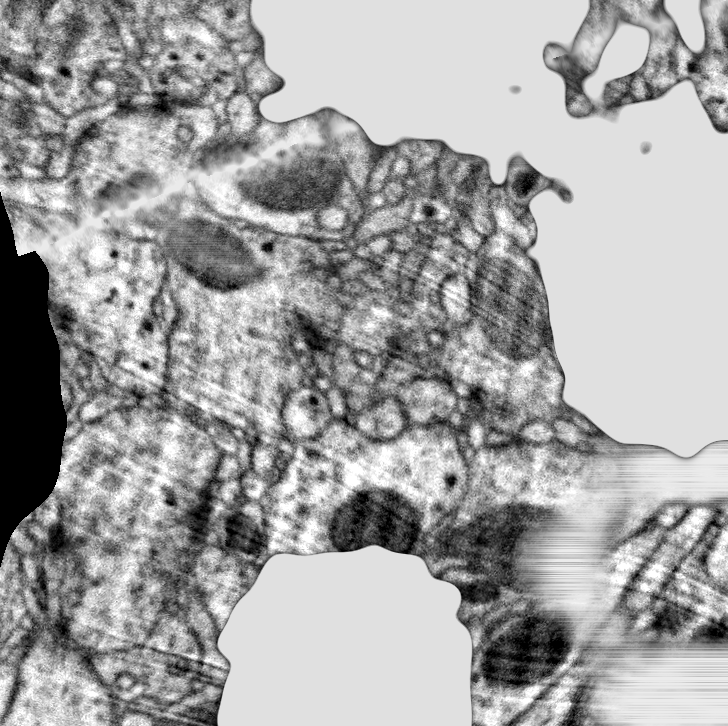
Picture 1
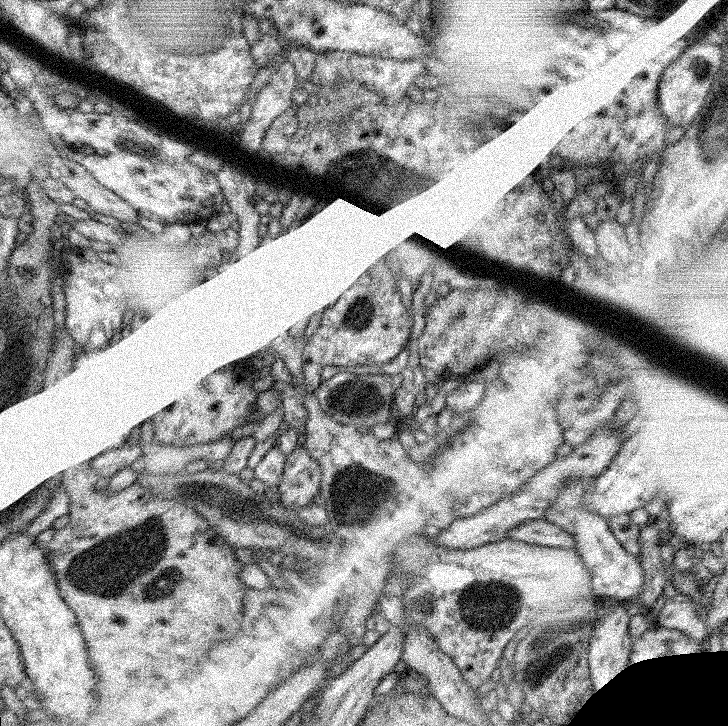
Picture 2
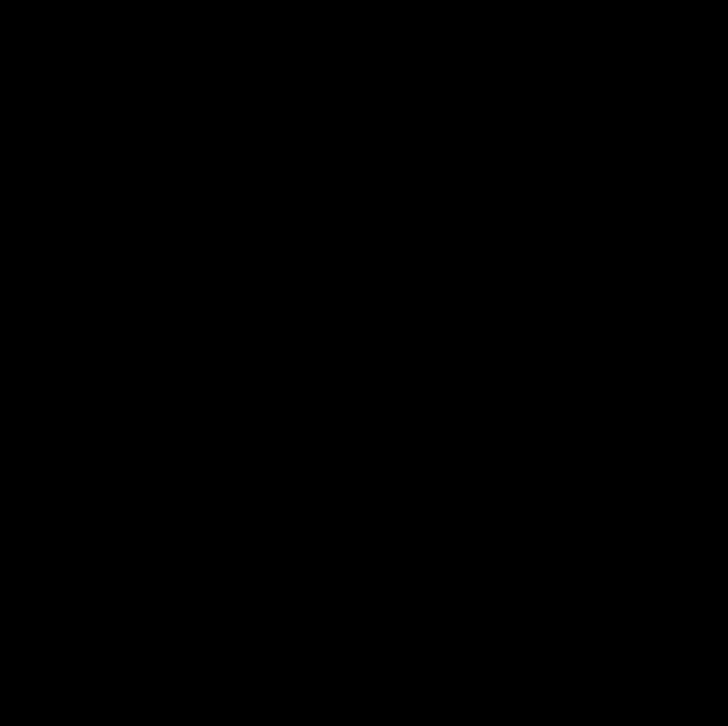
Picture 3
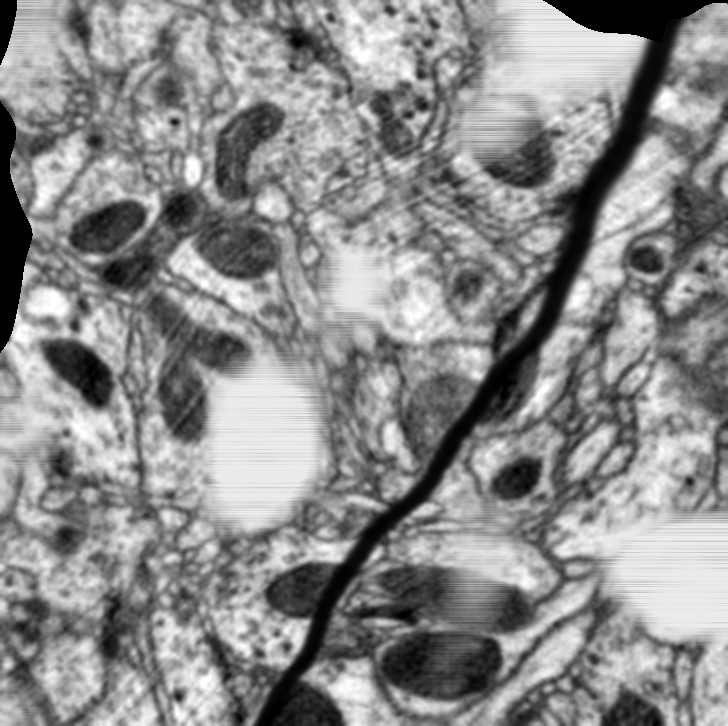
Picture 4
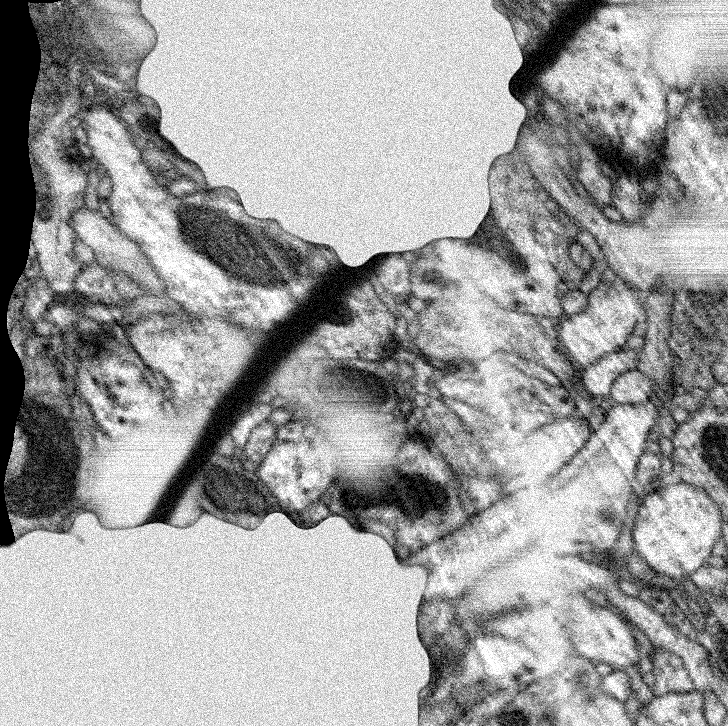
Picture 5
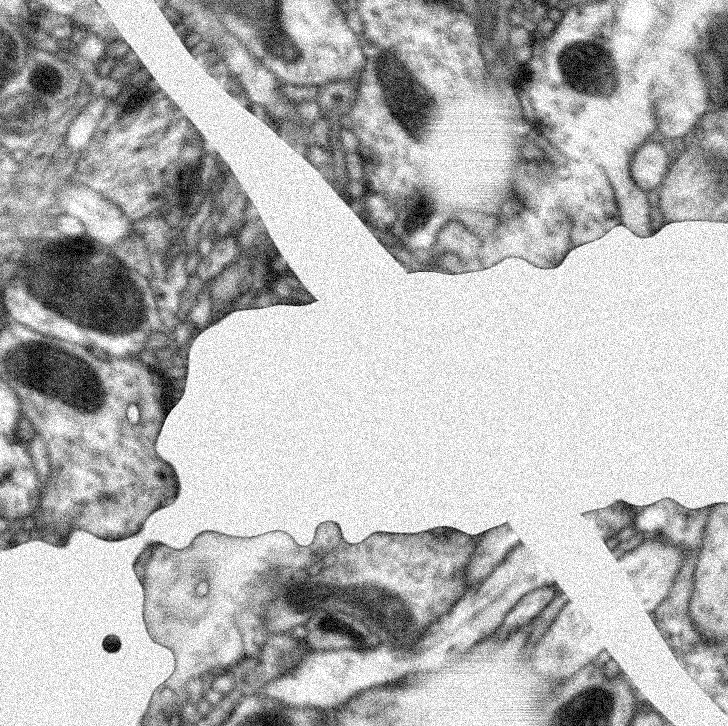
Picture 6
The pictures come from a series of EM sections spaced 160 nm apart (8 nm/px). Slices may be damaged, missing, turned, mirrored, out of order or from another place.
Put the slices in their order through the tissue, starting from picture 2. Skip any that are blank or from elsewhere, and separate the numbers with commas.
2, 5, 6, 1, 4

